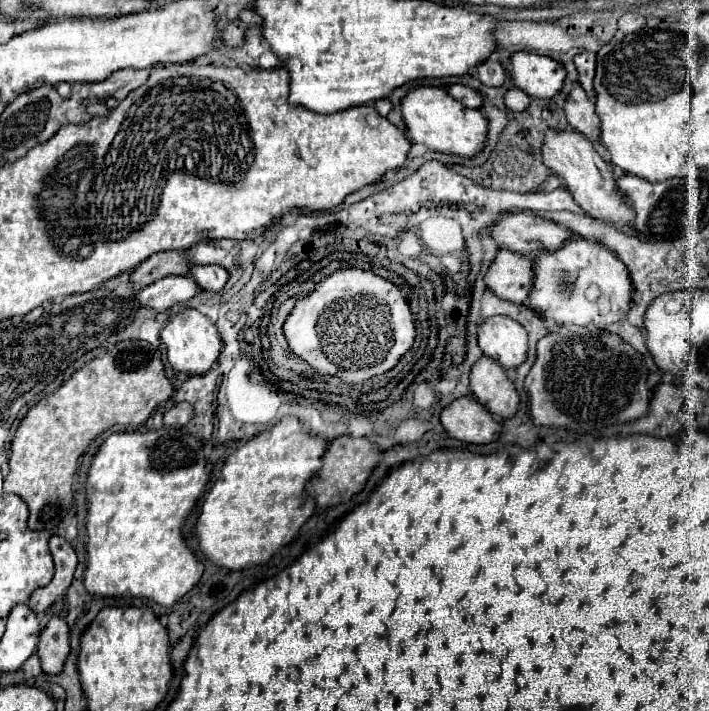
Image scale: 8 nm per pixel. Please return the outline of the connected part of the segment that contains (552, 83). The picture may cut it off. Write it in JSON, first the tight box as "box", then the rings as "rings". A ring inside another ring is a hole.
{"box":[512,53,566,99],"rings":[[[514,53],[512,55],[512,83],[530,97],[550,99],[554,97],[566,79],[566,69],[562,63],[534,55],[534,53]]]}

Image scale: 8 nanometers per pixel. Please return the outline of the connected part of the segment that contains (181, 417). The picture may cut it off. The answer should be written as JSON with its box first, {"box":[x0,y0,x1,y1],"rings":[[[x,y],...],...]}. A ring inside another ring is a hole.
{"box":[164,403,194,427],"rings":[[[178,403],[164,415],[164,425],[174,425],[174,427],[184,427],[190,419],[194,417],[194,409],[190,403]]]}

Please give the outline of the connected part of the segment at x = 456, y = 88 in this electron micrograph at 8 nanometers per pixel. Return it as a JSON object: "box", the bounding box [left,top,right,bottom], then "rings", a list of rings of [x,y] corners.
{"box":[448,85,482,109],"rings":[[[450,85],[448,93],[458,99],[462,105],[466,105],[468,109],[480,109],[482,107],[482,95],[466,85]]]}

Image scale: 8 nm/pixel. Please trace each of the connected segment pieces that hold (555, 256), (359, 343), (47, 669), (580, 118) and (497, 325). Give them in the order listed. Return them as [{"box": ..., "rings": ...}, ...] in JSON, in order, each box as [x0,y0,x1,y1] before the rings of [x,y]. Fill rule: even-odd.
[{"box":[528,237,632,327],"rings":[[[582,237],[568,241],[556,253],[540,253],[534,257],[536,279],[528,295],[528,307],[538,311],[544,319],[554,319],[562,325],[590,325],[608,327],[626,317],[632,305],[632,281],[628,269],[618,257]]]},{"box":[284,269,416,383],"rings":[[[342,269],[296,303],[284,323],[284,335],[292,353],[308,361],[318,373],[362,383],[398,365],[414,345],[416,327],[410,303],[398,285],[372,271]]]},{"box":[38,619,70,675],"rings":[[[50,619],[40,635],[38,657],[42,659],[42,669],[48,675],[58,675],[64,669],[66,657],[70,653],[70,627],[64,619]]]},{"box":[566,85,600,141],"rings":[[[576,85],[572,89],[570,99],[566,101],[566,117],[568,117],[568,125],[582,133],[584,137],[598,141],[600,139],[600,121],[598,115],[594,111],[594,103],[588,99],[588,95],[584,93],[584,89],[580,85]]]},{"box":[478,317,528,369],"rings":[[[490,317],[478,325],[478,345],[486,357],[496,359],[504,369],[516,369],[528,359],[528,333],[510,317]]]}]

